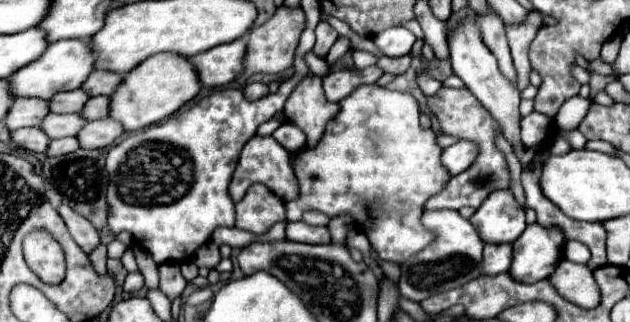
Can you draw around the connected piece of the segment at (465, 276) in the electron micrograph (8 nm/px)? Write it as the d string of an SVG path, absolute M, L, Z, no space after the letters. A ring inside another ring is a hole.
M426 210L422 222L430 230L434 230L438 238L426 250L418 252L414 258L402 264L402 276L398 288L400 294L412 302L422 302L432 294L460 288L482 274L484 242L470 220L462 218L460 212L456 210Z

